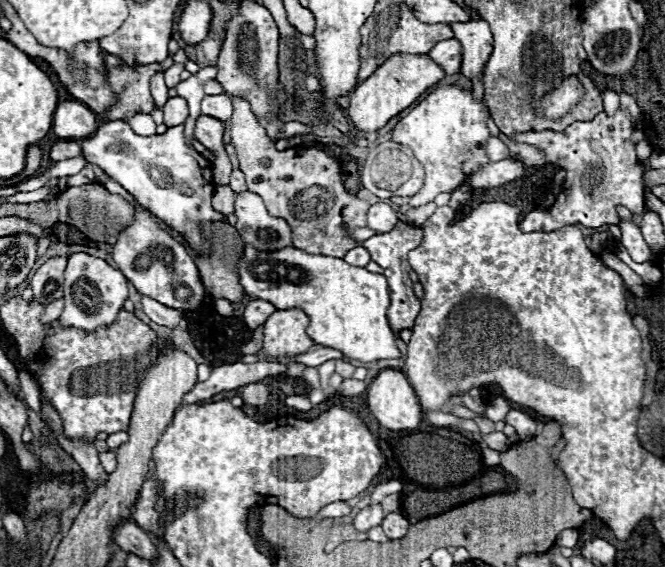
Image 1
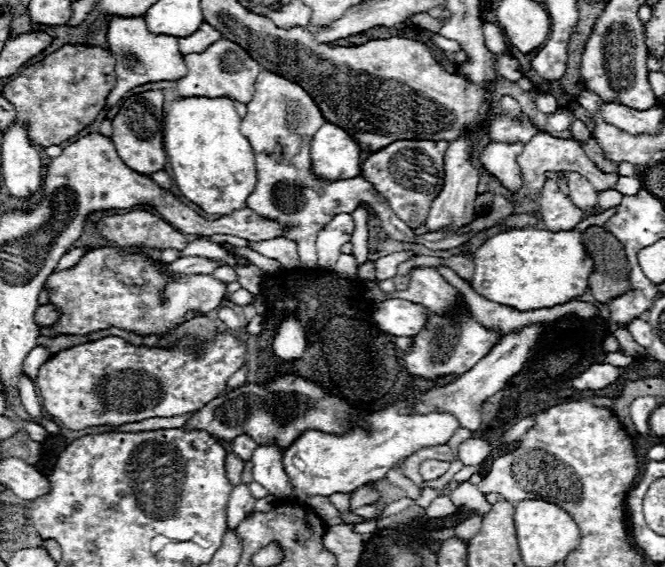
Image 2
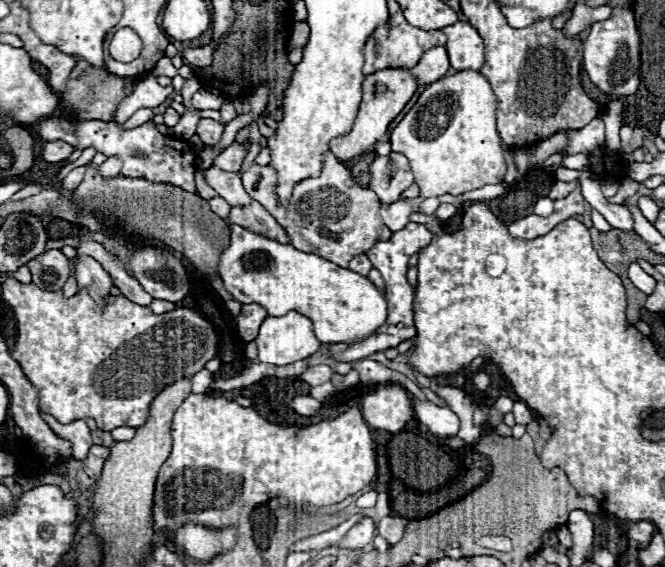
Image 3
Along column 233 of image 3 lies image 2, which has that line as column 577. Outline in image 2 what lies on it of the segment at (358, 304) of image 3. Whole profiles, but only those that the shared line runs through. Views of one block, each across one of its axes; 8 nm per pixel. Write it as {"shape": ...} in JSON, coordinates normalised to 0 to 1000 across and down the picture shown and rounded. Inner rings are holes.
{"shape":[[[928,365],[875,388],[863,406],[827,409],[812,402],[767,402],[737,416],[713,444],[710,508],[731,529],[770,540],[782,550],[830,543],[869,526],[884,511],[884,487],[893,462],[875,434],[875,406],[910,393],[926,376]]]}

